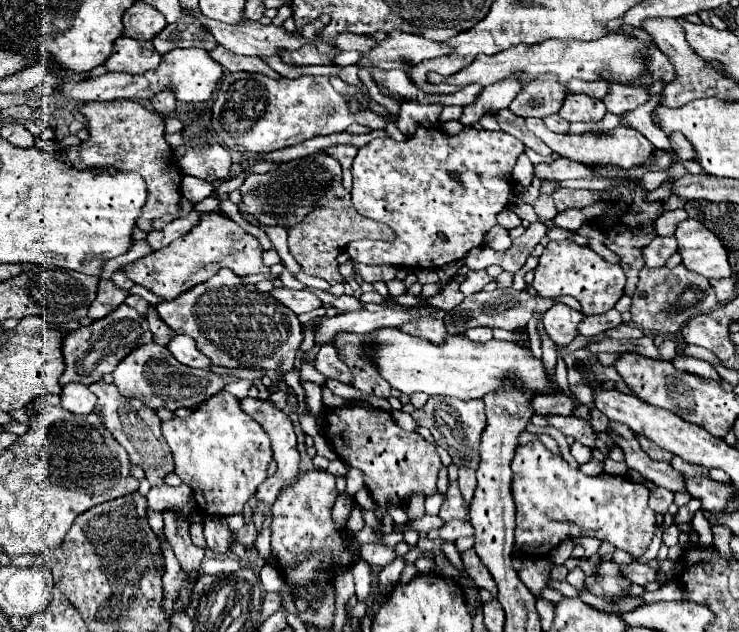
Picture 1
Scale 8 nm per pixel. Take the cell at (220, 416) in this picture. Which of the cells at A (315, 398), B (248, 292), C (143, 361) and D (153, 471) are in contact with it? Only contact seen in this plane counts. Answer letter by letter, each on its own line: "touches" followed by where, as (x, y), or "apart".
A: apart
B: apart
C: touches (211, 396)
D: touches (168, 445)

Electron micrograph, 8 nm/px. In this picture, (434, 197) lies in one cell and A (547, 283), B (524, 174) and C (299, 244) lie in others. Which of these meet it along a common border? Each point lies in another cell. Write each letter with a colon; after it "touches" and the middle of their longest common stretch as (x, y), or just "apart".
A: apart
B: touches (514, 165)
C: touches (370, 219)

